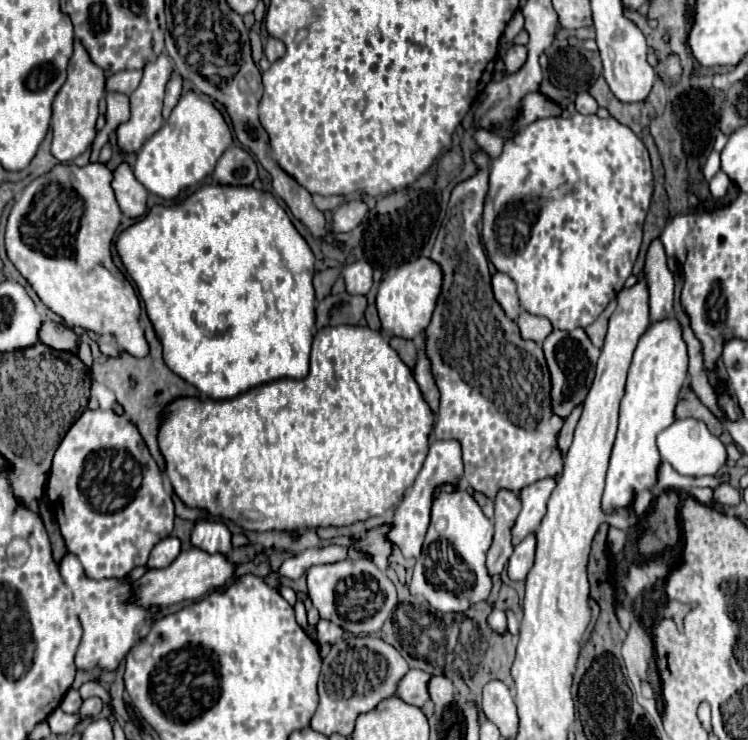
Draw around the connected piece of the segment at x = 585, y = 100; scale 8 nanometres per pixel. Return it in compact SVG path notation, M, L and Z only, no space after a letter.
M582 92L576 98L576 110L582 112L582 114L594 114L598 110L598 104L596 104L596 100L588 92Z

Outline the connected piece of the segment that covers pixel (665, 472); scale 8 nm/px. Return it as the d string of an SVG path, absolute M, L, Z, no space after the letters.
M662 462L660 472L658 472L658 488L660 490L670 490L670 488L672 490L686 490L688 480L694 480L694 478L682 476L676 470L672 470L672 466L668 462Z

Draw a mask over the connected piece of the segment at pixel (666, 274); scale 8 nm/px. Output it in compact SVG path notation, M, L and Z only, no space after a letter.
M654 240L648 248L644 276L648 280L652 322L670 318L672 316L672 300L674 300L674 278L666 266L666 254L664 254L660 240Z

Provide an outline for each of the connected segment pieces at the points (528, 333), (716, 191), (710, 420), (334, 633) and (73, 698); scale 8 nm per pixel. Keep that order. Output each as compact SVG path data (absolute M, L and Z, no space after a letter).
M520 312L520 316L516 318L518 328L520 328L520 336L524 340L534 340L534 342L544 342L544 338L552 332L552 324L548 322L548 318L540 318L528 312Z
M720 170L720 172L710 180L710 192L712 192L712 196L714 196L714 198L722 198L722 196L726 194L726 190L728 190L728 184L730 184L728 176Z
M684 386L682 390L682 396L680 396L680 404L676 406L676 418L698 418L698 420L704 420L708 430L712 430L716 436L722 434L722 424L718 422L718 418L692 394L692 390L688 386Z
M320 620L318 622L318 644L324 646L324 644L334 644L340 636L342 636L342 628L336 626L334 622L328 622L328 620Z
M71 688L62 699L60 708L66 713L74 713L80 709L82 702L79 692Z

